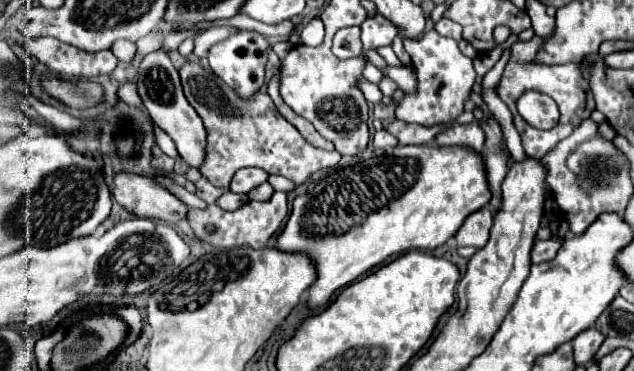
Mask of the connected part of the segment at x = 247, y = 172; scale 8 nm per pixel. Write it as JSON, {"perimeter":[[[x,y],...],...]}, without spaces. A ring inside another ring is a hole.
{"perimeter":[[[245,167],[245,169],[239,169],[239,171],[233,175],[229,189],[231,189],[233,193],[249,193],[253,187],[265,183],[267,177],[269,177],[269,175],[267,175],[263,169]]]}

